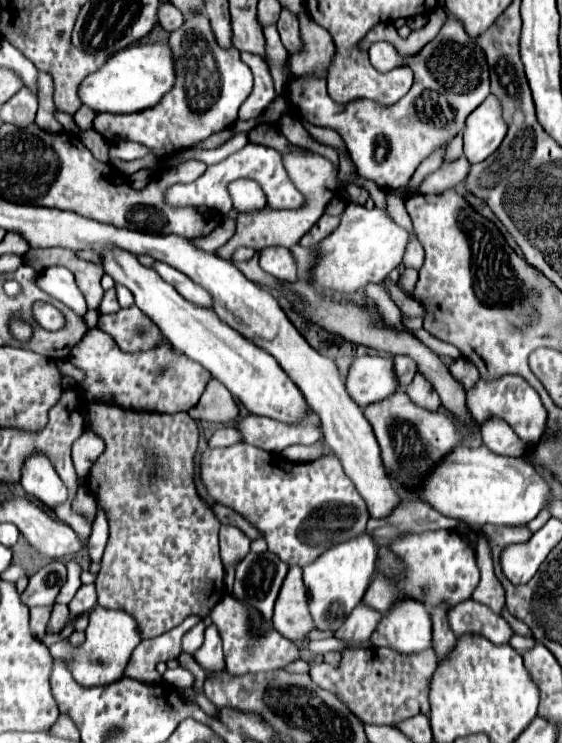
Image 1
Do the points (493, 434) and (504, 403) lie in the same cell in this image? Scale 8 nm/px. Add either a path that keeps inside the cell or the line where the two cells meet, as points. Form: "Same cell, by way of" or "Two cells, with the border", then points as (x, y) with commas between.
Two cells, with the border (482, 426), (487, 424), (489, 420), (502, 420), (514, 430), (519, 440), (522, 440), (528, 449)

